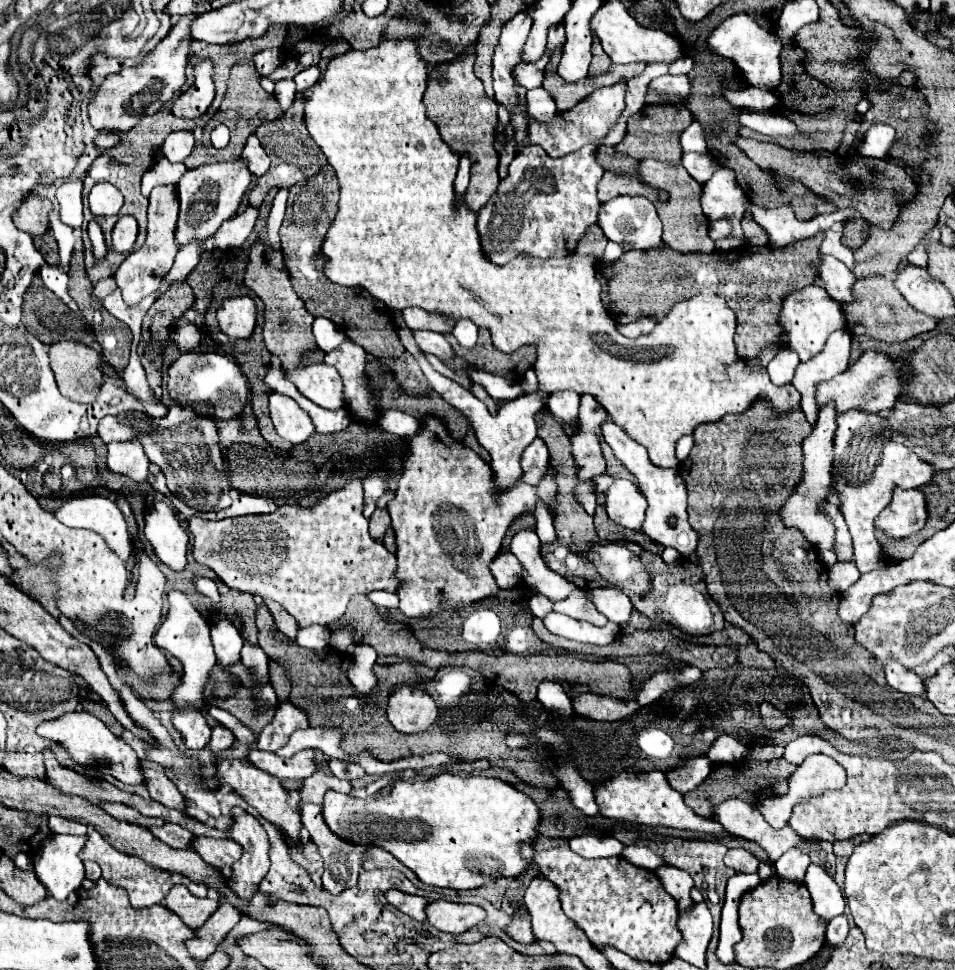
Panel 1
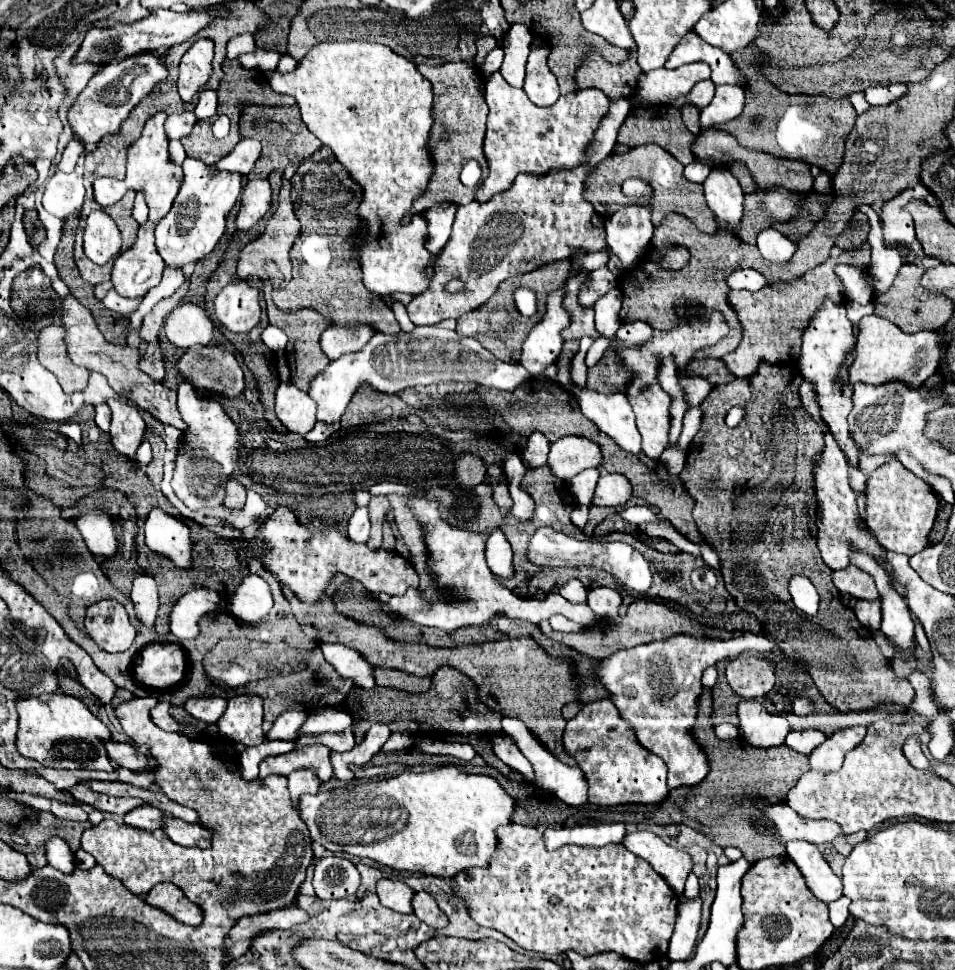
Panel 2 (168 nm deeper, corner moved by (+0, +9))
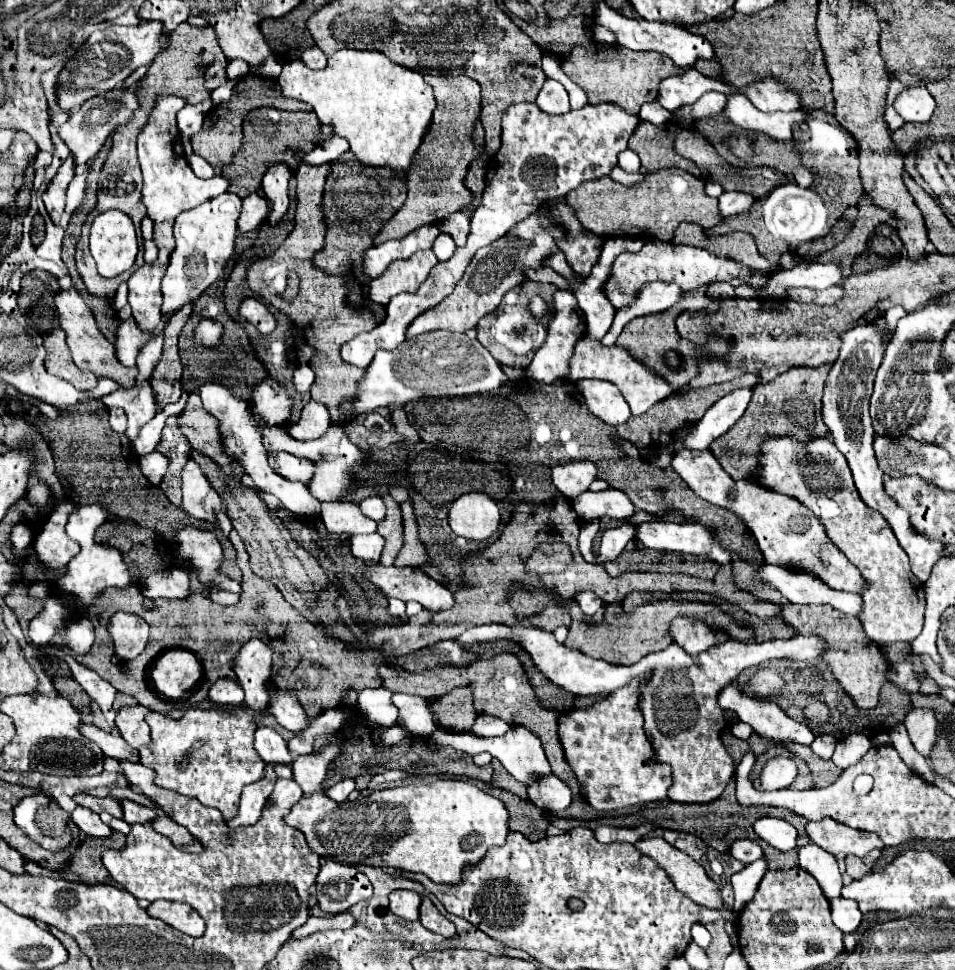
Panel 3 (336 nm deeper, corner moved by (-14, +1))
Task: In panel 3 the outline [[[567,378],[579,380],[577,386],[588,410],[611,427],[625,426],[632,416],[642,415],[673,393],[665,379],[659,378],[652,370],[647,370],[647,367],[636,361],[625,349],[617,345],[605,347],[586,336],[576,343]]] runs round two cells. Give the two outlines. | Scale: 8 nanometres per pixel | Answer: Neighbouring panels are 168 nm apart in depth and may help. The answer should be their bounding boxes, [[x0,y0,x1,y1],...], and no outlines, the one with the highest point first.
[[567,336,673,416],[577,378,632,427]]

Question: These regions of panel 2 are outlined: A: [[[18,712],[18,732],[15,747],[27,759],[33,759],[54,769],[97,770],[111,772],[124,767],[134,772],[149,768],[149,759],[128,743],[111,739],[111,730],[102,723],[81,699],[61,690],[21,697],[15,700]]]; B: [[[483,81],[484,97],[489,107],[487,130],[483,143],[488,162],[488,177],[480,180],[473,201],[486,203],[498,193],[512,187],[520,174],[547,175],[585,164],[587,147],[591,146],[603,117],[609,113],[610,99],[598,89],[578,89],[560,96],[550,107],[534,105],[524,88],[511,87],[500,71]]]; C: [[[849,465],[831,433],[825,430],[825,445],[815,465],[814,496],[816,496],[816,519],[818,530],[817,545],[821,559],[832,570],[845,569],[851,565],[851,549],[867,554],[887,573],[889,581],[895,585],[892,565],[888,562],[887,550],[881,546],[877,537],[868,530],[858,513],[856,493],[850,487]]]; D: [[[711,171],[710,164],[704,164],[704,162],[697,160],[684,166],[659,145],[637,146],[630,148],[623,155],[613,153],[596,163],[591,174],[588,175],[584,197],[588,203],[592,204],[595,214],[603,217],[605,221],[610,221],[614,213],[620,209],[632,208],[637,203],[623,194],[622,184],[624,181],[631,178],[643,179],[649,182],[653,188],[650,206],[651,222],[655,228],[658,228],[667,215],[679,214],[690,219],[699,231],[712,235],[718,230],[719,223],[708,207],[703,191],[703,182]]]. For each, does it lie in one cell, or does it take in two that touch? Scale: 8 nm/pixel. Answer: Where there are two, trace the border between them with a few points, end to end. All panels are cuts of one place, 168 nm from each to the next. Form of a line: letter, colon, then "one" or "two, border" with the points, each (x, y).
A: two, border (110, 739), (102, 743), (107, 756), (116, 766)
B: one
C: one
D: two, border (685, 166), (682, 173), (693, 182), (702, 184)

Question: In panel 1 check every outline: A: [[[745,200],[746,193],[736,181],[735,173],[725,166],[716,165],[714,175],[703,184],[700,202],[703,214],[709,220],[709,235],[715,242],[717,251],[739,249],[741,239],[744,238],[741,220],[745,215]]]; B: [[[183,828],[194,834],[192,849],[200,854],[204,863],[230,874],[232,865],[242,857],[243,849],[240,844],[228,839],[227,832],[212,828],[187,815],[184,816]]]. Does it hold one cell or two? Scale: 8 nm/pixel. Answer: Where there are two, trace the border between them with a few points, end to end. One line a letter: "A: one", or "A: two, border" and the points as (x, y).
A: two, border (709, 222), (726, 216), (732, 225), (731, 233), (727, 237), (715, 242)
B: two, border (195, 837), (206, 836), (227, 839)

